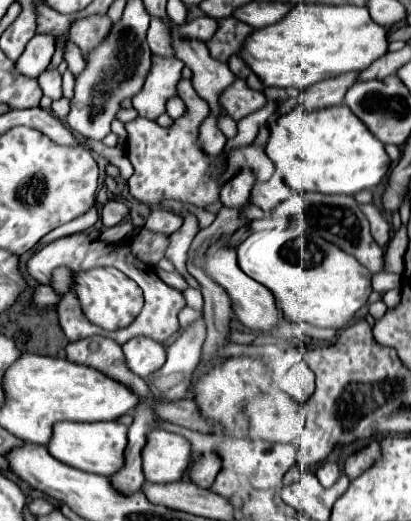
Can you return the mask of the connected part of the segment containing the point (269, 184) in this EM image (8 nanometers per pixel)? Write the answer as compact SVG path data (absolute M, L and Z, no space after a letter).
M273 175L265 183L255 183L251 187L251 201L259 205L263 211L271 211L277 203L285 201L291 195L291 189L281 181L281 175Z

